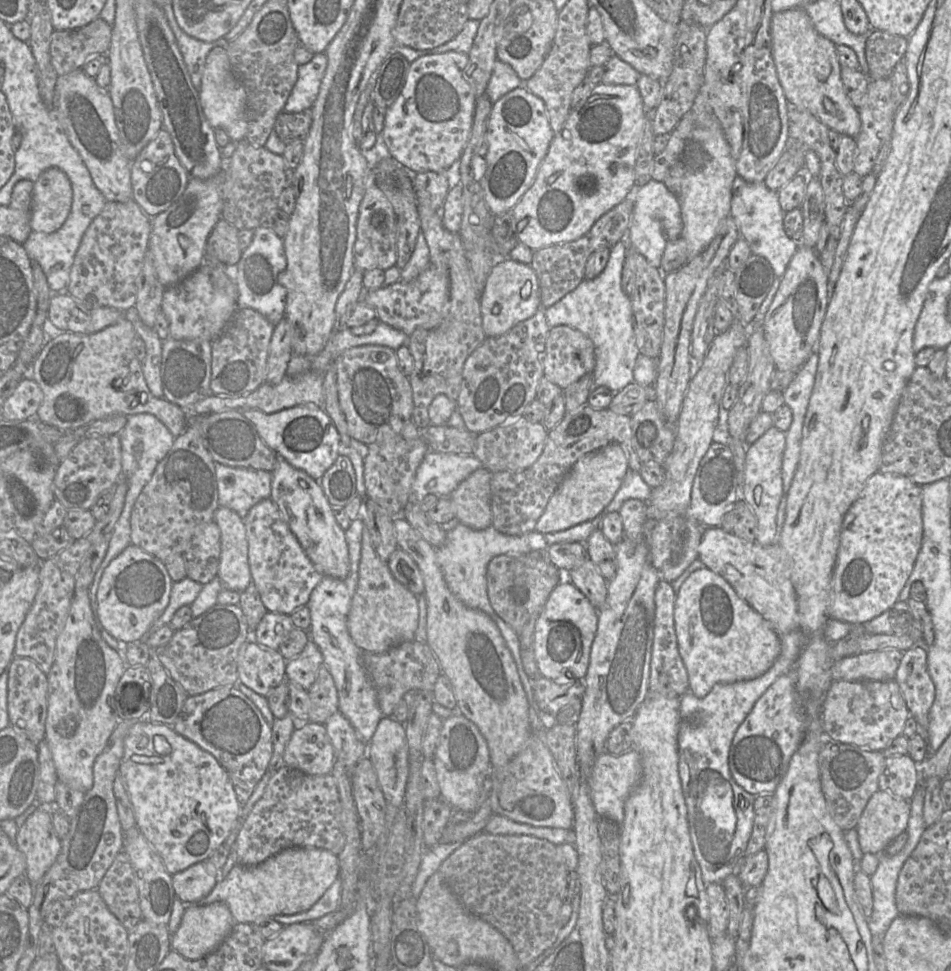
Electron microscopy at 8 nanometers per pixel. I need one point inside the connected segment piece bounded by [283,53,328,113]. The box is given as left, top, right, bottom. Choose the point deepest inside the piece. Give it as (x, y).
(305, 91)

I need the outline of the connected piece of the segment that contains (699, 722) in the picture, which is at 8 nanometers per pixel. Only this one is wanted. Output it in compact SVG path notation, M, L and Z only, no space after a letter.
M801 630L779 636L780 654L763 675L752 680L717 683L703 698L691 692L680 698L678 771L687 807L691 844L705 886L722 884L727 876L737 872L745 857L753 829L755 796L733 779L729 770L729 750L737 728L756 701L779 676L793 671L794 663L806 643L806 636Z

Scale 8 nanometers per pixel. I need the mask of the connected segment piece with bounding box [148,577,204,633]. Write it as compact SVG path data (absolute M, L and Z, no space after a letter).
M187 577L179 582L173 582L169 604L162 615L151 626L148 633L154 633L159 628L169 625L175 612L182 606L190 606L199 595L203 586Z

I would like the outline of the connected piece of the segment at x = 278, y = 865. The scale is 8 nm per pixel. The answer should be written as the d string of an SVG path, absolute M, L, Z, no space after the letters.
M290 847L255 866L236 864L197 905L225 903L236 923L253 923L276 915L308 911L339 877L336 855L319 848Z

